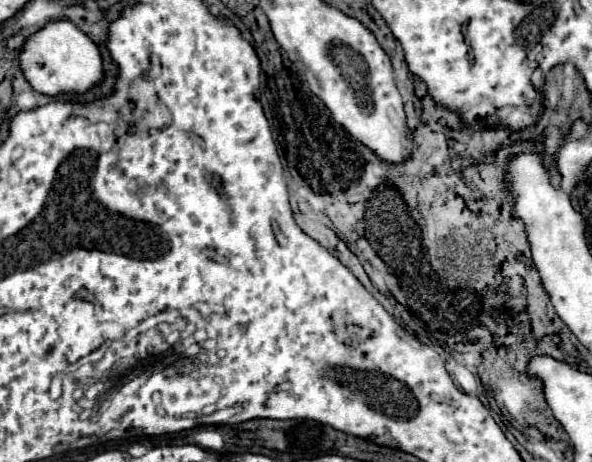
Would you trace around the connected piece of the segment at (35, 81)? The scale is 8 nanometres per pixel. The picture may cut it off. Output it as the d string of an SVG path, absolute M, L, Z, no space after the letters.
M51 20L31 34L19 52L19 66L27 82L41 94L57 96L65 92L87 92L103 78L103 62L93 40L83 34L71 20Z

